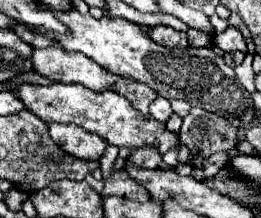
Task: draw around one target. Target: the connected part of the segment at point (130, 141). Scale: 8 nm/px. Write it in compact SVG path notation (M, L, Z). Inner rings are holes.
M20 83L18 97L28 111L40 115L46 123L74 123L90 133L100 135L104 141L116 147L142 147L154 145L160 153L166 153L174 145L178 145L178 137L166 129L164 123L144 117L138 113L126 97L114 91L88 91L88 87L80 87L80 83L52 83L52 85L34 85L34 83Z

